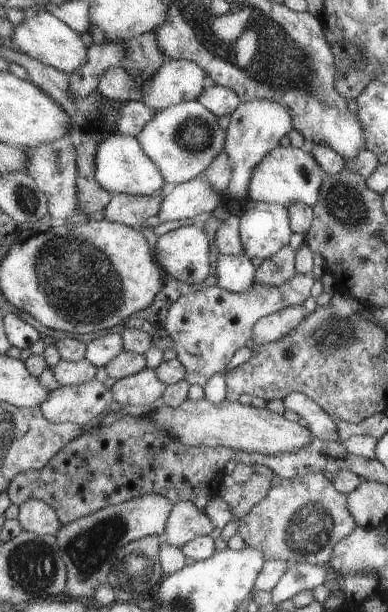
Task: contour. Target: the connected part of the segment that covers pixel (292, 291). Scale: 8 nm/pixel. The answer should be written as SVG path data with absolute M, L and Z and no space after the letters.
M296 273L280 287L270 287L255 281L243 292L210 286L194 293L182 294L168 309L163 327L166 328L165 335L174 343L178 361L185 367L184 379L190 385L204 387L212 375L224 373L228 361L240 347L246 345L246 341L252 337L252 327L263 316L297 304L303 304L308 313L314 312L318 305L310 295L310 289L316 280L312 273Z

